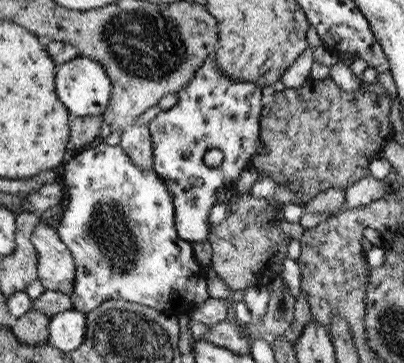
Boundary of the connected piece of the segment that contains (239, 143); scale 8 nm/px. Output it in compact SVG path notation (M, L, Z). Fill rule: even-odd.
M212 54L194 73L193 80L190 80L189 84L180 89L176 95L178 97L176 105L160 111L149 123L153 168L164 179L170 194L173 195L177 234L190 243L205 242L209 237L209 213L218 203L216 193L227 186L234 189L234 182L241 176L244 168L252 166L252 157L256 153L264 153L264 146L260 142L262 88L252 82L232 80L231 77L224 76L224 72L218 70L216 58ZM211 148L218 148L224 154L224 161L220 167L211 168L204 163L204 154Z

